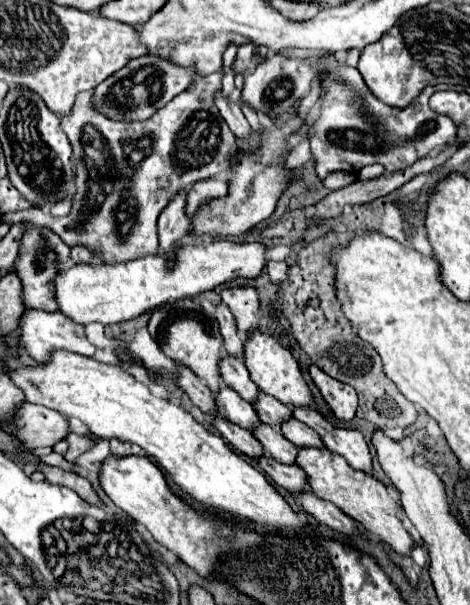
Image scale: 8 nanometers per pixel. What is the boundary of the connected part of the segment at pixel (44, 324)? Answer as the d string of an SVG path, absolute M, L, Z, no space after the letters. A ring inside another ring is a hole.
M27 310L21 320L21 340L23 340L23 348L31 354L31 358L35 358L37 362L45 362L49 360L49 352L55 350L69 350L69 352L77 352L81 356L93 356L97 352L97 348L87 340L85 336L85 328L73 320L67 320L67 316L63 316L61 312L37 312L37 310Z

